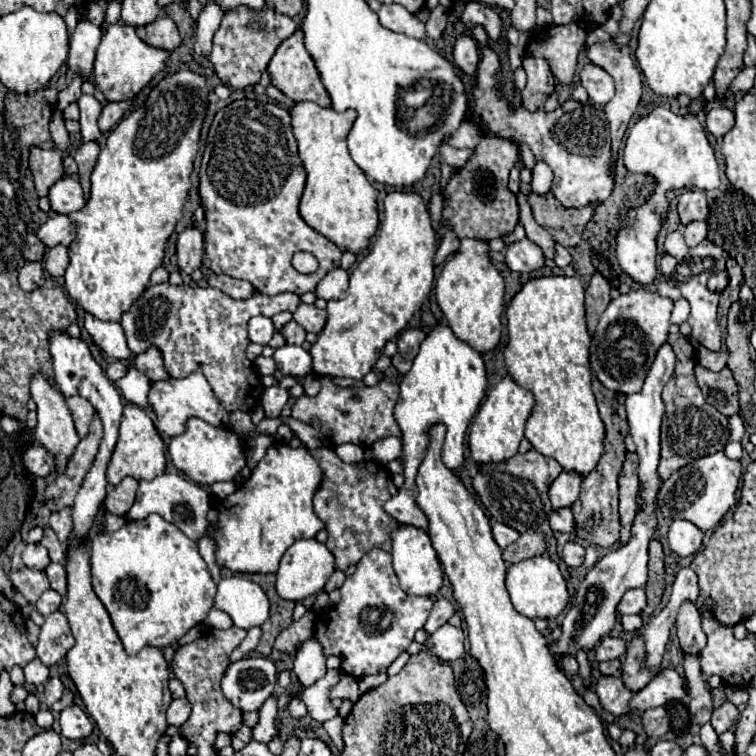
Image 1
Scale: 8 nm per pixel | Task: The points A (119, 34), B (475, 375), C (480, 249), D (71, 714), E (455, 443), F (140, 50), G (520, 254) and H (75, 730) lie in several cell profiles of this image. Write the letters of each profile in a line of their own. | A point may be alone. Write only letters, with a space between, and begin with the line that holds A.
A F
B E
C
D H
G

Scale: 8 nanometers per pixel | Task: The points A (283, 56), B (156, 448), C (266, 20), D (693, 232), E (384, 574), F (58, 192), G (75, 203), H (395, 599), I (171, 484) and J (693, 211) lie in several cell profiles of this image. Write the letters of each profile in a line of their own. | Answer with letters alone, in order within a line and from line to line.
A
B
C
D
E H
F G
I
J

